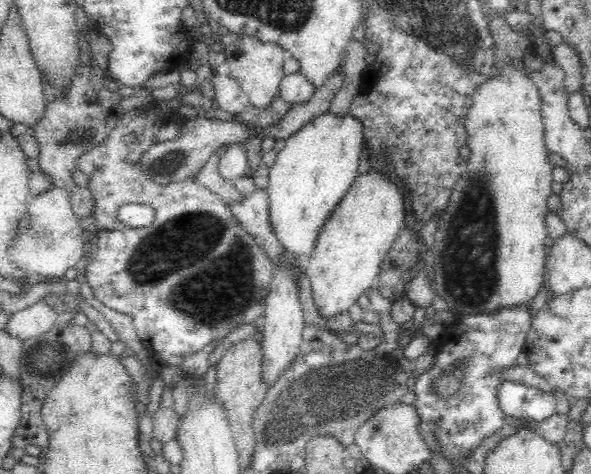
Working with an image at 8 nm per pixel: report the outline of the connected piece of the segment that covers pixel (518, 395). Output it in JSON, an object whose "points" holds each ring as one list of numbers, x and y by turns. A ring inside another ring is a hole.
{"points":[[504,380,497,391,500,409,508,417,534,423,556,414,558,400,535,387]]}

